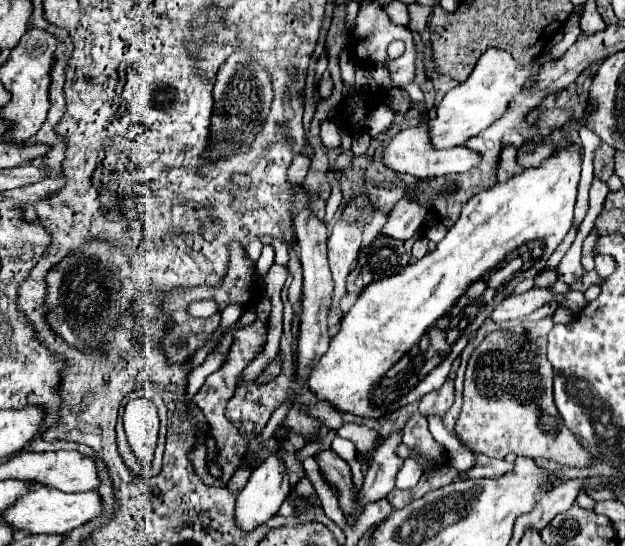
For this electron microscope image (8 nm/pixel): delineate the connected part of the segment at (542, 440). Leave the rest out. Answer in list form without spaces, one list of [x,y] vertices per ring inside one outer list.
[[[546,317],[534,323],[498,329],[488,333],[486,339],[474,349],[466,367],[462,411],[454,427],[456,439],[466,449],[470,449],[472,453],[482,453],[486,457],[496,457],[496,459],[504,459],[508,453],[516,453],[532,459],[542,457],[542,459],[550,459],[554,463],[560,463],[566,467],[578,467],[578,469],[586,469],[594,463],[592,455],[580,445],[580,441],[576,441],[572,431],[562,423],[562,417],[554,405],[552,365],[548,365],[548,359],[546,359],[546,335],[550,333],[552,327],[554,327],[552,317]]]

